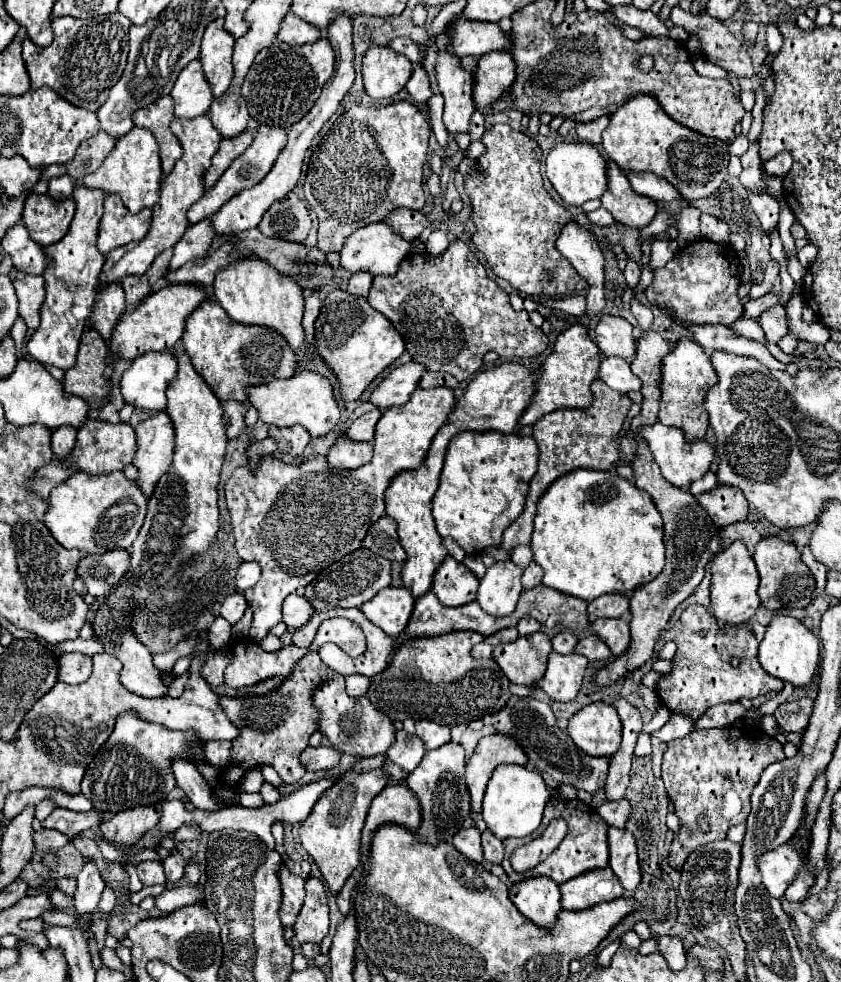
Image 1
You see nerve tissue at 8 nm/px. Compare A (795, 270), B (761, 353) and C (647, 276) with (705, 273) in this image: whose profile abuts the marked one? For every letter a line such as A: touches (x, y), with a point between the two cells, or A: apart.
A: apart
B: touches (711, 323)
C: touches (651, 282)

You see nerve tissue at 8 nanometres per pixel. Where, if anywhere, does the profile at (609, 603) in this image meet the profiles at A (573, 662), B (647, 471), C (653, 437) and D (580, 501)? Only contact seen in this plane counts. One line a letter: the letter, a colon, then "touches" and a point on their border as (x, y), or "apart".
A: apart
B: touches (628, 605)
C: apart
D: touches (610, 592)

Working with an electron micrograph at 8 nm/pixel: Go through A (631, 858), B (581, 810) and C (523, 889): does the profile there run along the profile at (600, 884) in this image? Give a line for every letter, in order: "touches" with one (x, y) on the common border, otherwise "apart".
A: touches (617, 879)
B: touches (581, 874)
C: touches (561, 897)

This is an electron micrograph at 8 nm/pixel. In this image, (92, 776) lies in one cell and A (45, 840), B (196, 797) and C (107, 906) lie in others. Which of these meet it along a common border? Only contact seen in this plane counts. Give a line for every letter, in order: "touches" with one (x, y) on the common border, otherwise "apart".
A: apart
B: touches (170, 765)
C: apart

